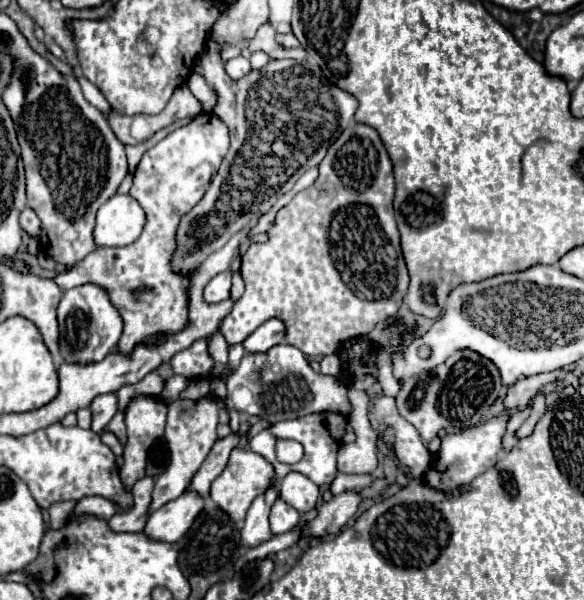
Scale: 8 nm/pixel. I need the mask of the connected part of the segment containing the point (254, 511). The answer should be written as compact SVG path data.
M278 483L272 485L272 489L268 489L260 497L256 497L256 501L250 505L244 527L240 531L244 547L258 547L274 537L270 531L268 513L270 513L272 503L276 501L276 497L278 497Z

